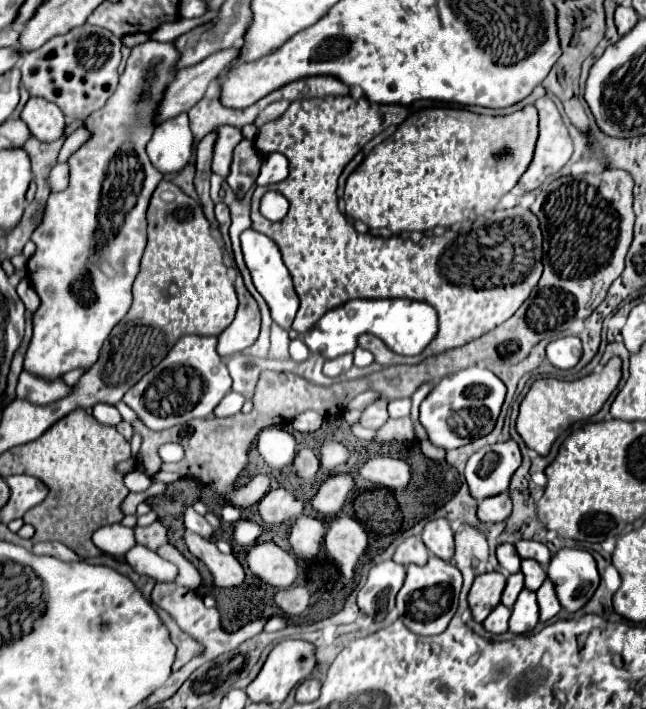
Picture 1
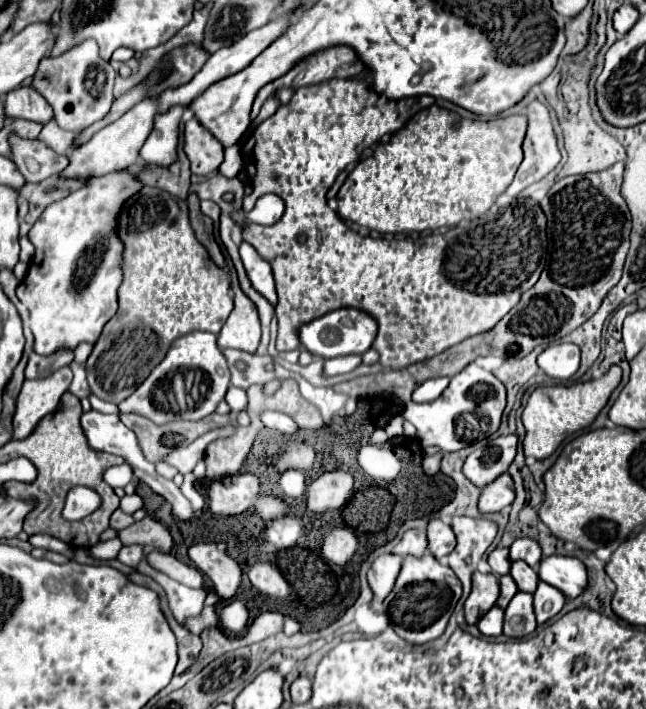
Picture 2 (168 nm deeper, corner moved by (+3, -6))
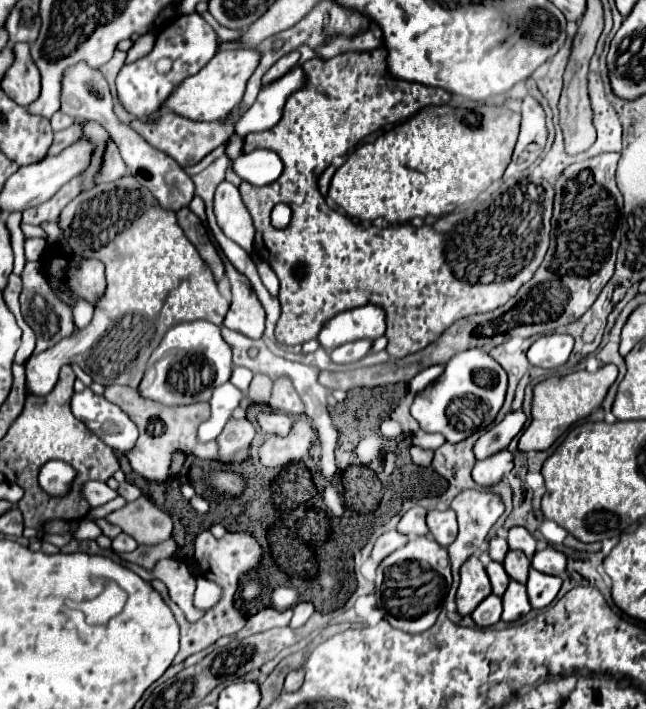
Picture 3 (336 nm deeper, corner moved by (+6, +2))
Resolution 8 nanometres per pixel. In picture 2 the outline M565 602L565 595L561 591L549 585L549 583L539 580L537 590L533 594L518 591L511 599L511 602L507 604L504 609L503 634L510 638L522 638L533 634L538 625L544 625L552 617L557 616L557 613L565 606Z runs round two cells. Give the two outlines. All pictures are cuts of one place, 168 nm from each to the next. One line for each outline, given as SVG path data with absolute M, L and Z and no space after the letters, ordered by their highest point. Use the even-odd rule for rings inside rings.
M540 581L537 590L533 592L534 613L536 623L544 625L565 606L566 598L557 588Z
M518 591L504 609L503 634L522 638L533 634L537 626L533 594Z

